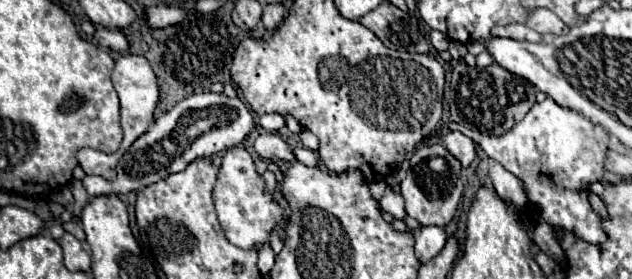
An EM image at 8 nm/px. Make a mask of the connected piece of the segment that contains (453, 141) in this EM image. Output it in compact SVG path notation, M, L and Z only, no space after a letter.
M446 130L444 132L444 146L462 162L462 168L468 168L474 160L474 142L472 138L464 136L458 130Z

